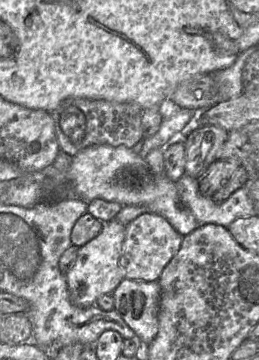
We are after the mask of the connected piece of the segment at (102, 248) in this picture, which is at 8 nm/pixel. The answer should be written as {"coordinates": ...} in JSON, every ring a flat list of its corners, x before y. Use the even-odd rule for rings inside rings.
{"coordinates":[[113,219,103,224,101,232,85,245,78,248,72,268,66,274,67,288,71,302,81,308,95,304,98,297,112,294,125,278,122,267,122,245,125,226]]}

